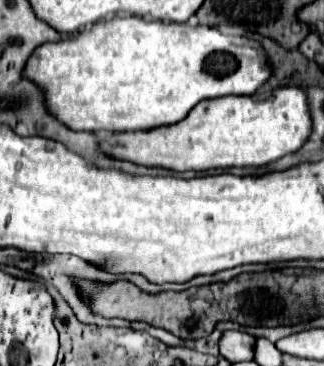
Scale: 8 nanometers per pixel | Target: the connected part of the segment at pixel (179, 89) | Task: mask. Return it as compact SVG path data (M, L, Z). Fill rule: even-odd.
M139 16L109 18L81 30L73 38L41 44L29 56L23 76L41 88L45 108L51 116L71 130L85 132L127 132L175 124L183 120L197 102L229 94L253 94L271 76L269 62L259 42L243 36L227 36L211 26L193 28L186 22L145 20ZM223 52L233 58L223 58Z

